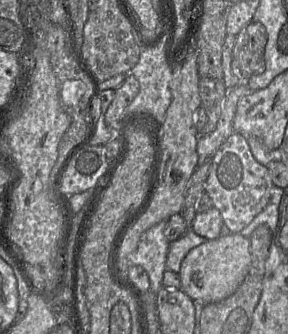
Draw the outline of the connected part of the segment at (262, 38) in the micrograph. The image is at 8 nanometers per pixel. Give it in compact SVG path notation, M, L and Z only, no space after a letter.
M257 21L248 23L236 36L232 72L238 79L238 85L248 85L251 76L265 71L266 44L266 29Z

